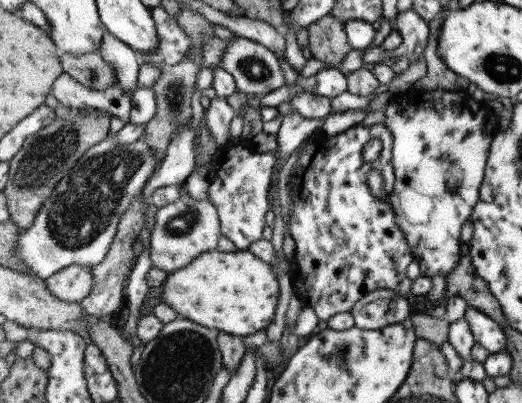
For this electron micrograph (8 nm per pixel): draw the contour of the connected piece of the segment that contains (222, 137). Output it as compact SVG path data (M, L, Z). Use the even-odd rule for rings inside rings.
M215 97L205 113L205 124L218 147L225 146L231 140L229 126L237 111L225 97Z

